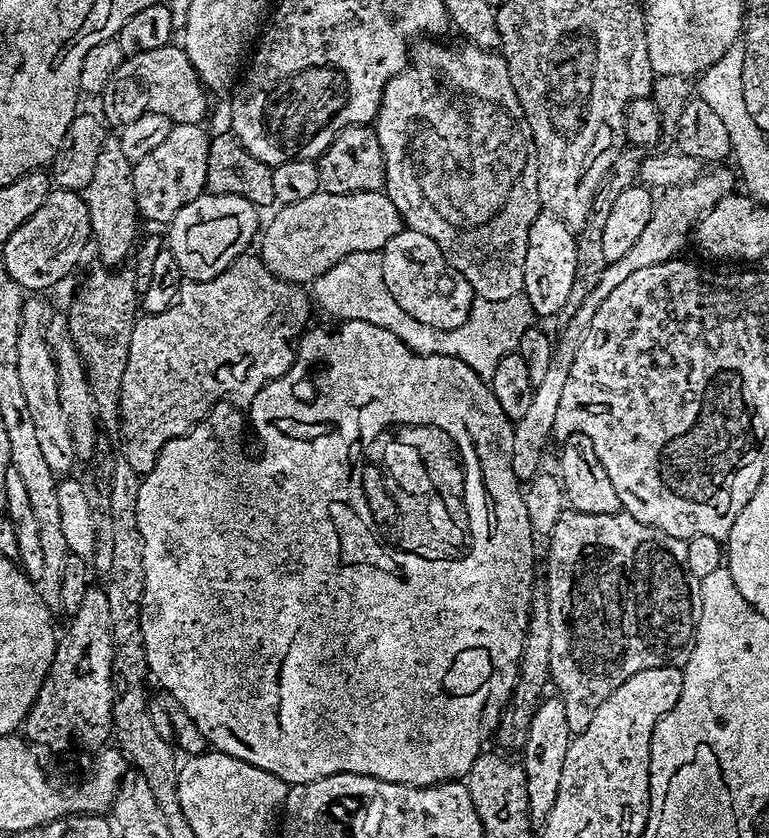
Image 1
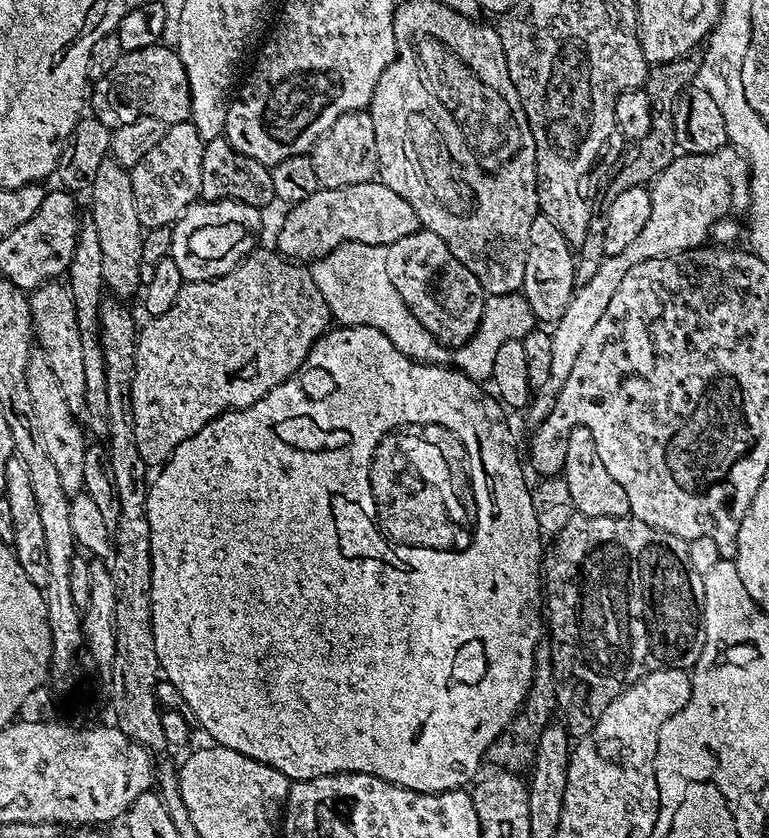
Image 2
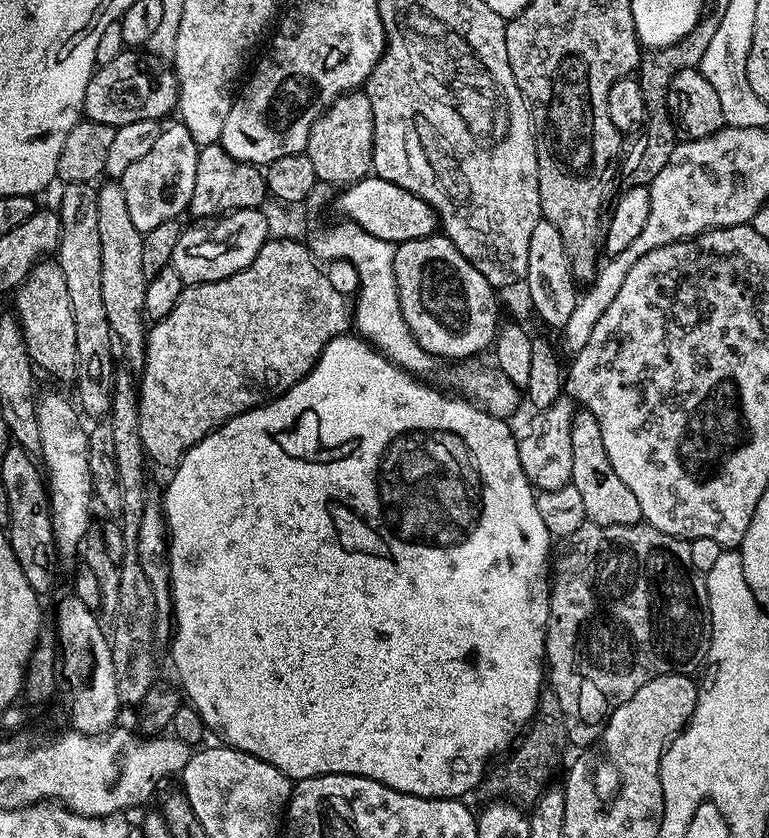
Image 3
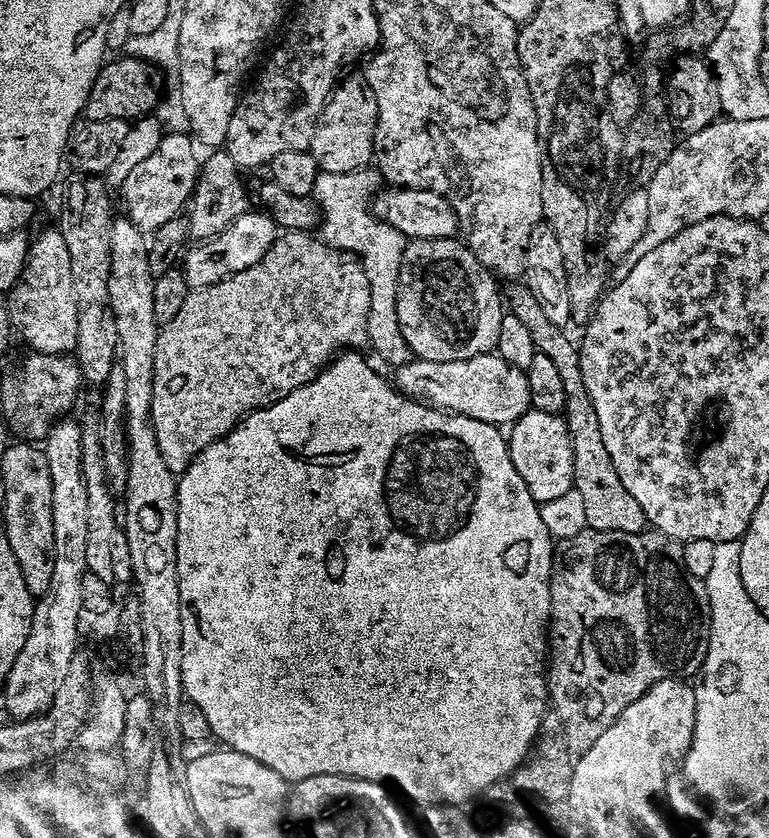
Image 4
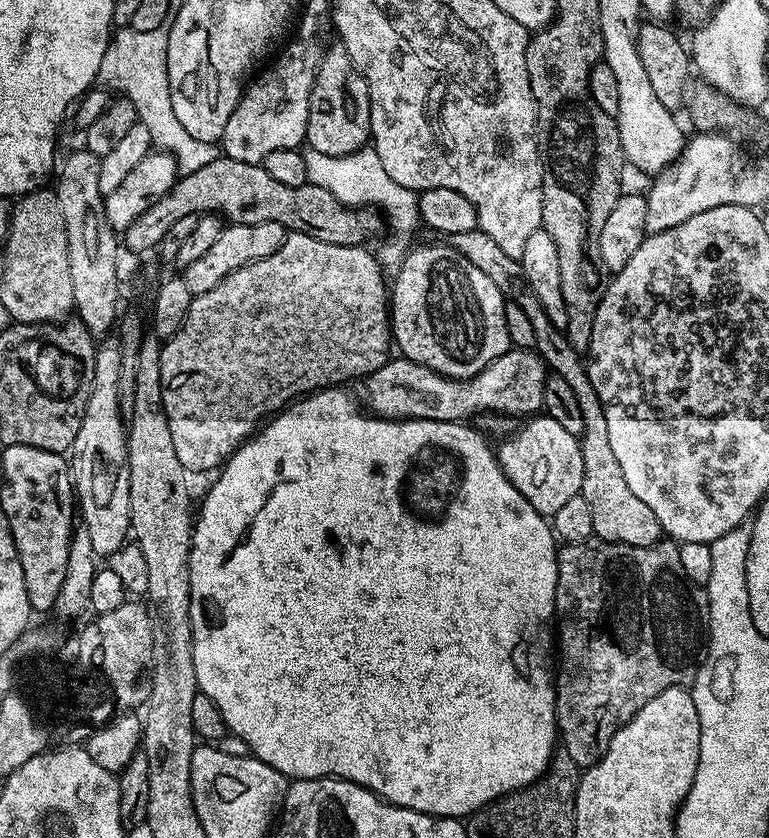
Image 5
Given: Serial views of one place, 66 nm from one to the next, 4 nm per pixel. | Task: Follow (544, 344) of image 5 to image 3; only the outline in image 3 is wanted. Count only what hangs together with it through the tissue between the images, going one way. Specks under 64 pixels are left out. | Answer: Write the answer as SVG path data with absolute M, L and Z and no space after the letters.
M580 410L572 417L570 430L570 446L574 454L574 466L570 483L582 494L582 503L586 505L587 523L598 526L630 526L642 520L642 506L638 506L638 498L634 498L634 490L614 474L610 466L610 458L606 454L606 446L602 442L602 430L598 426L598 418L587 410Z

